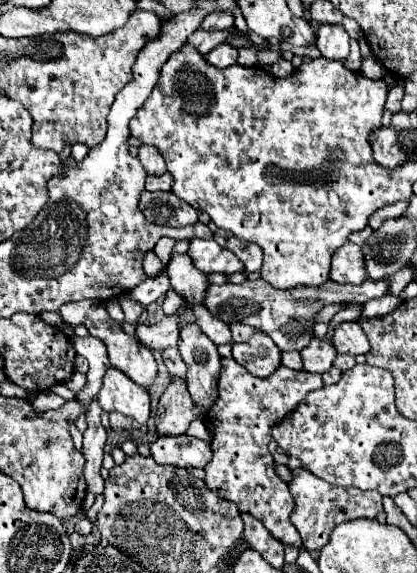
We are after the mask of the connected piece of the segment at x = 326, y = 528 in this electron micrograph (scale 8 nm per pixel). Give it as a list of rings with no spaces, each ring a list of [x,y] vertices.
[[[291,469],[291,481],[289,491],[295,499],[295,511],[291,513],[291,523],[297,527],[303,545],[307,551],[319,551],[323,545],[329,543],[333,529],[349,519],[367,517],[375,519],[379,511],[383,511],[381,505],[381,493],[379,491],[359,491],[359,489],[343,489],[343,487],[331,487],[323,479],[315,477],[307,469]]]

